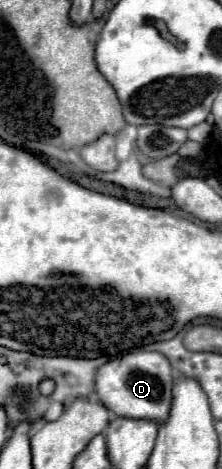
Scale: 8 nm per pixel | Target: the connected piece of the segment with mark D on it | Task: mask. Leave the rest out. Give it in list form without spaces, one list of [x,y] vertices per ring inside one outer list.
[[[133,350],[99,366],[95,376],[95,392],[97,398],[117,416],[165,420],[171,408],[173,374],[175,372],[163,354]]]

